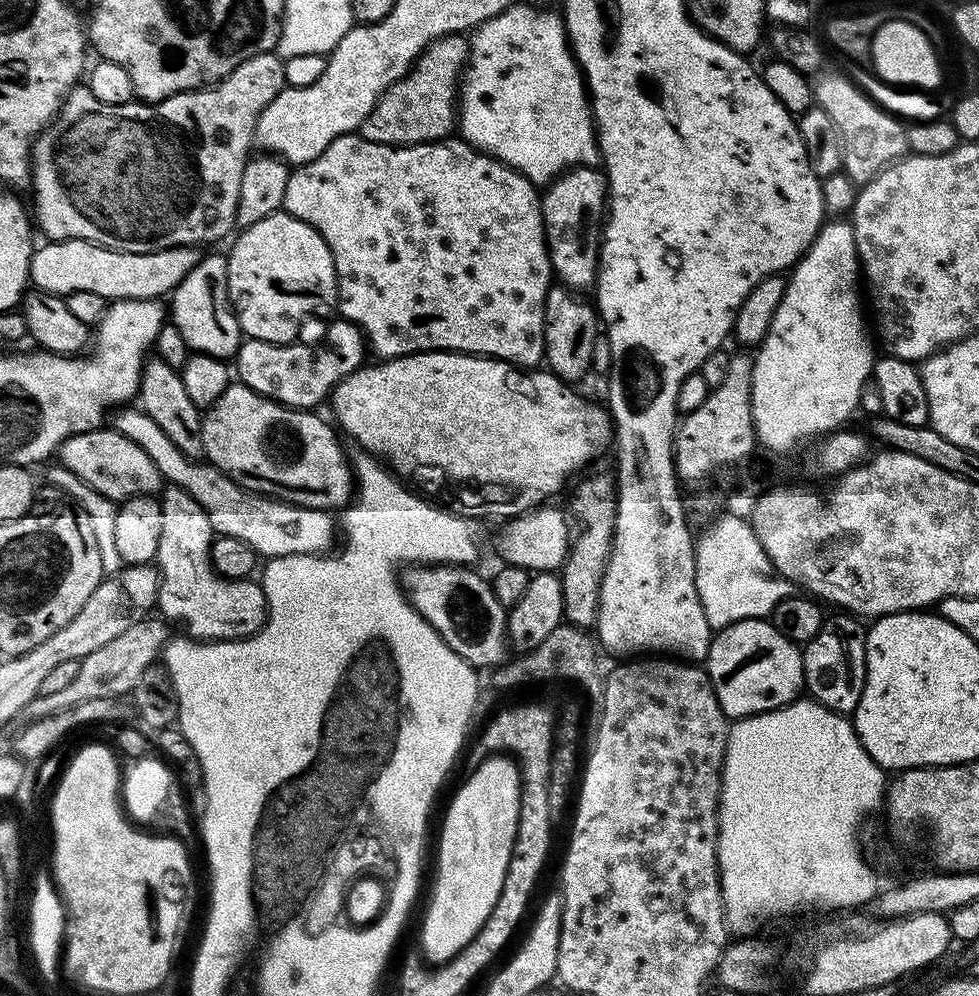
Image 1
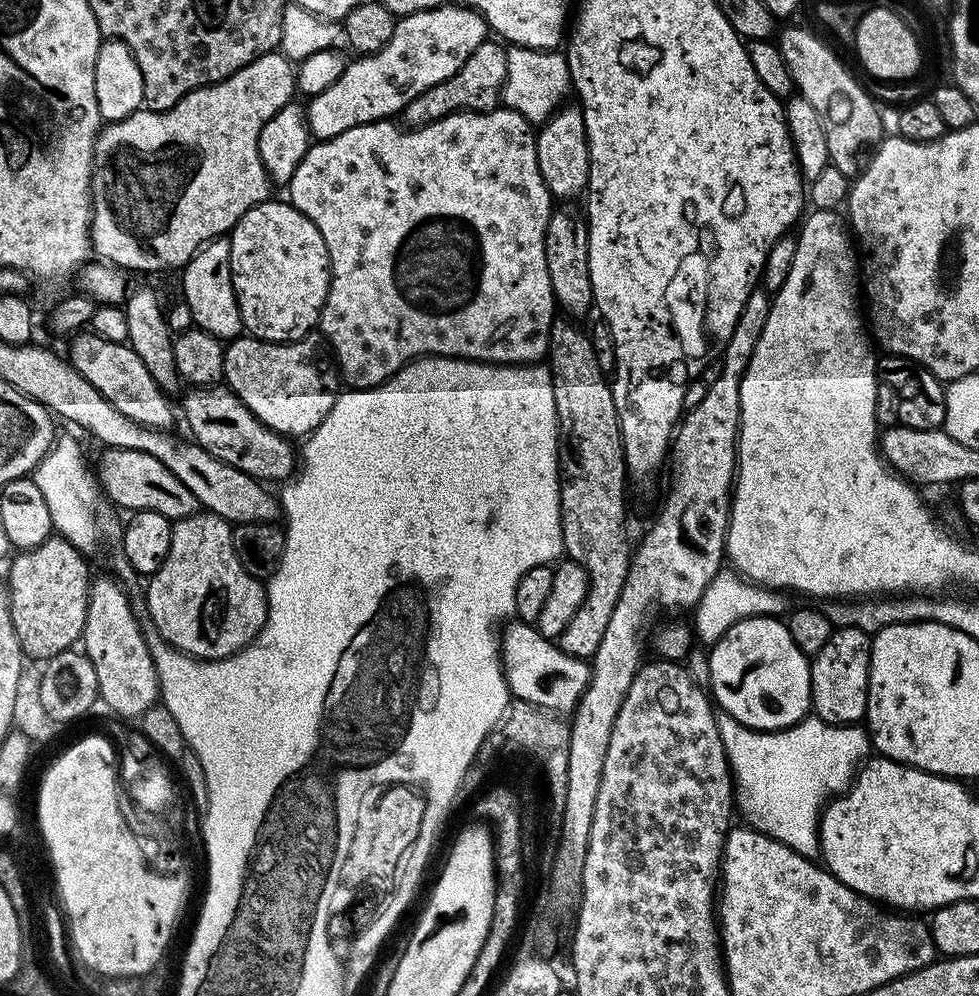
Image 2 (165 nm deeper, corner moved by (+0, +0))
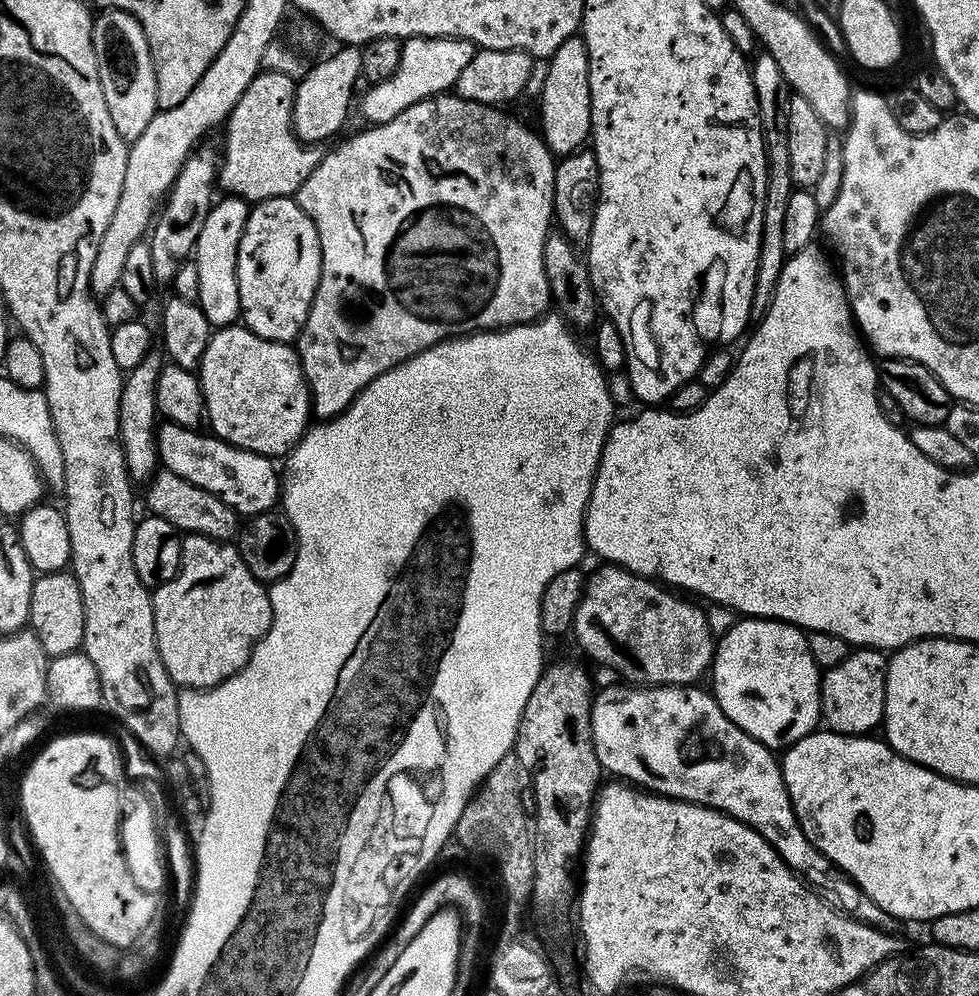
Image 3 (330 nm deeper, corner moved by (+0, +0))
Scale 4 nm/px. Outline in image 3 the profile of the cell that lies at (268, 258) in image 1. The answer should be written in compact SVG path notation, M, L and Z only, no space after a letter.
M279 196L253 203L238 242L236 273L243 327L258 338L283 344L295 341L310 314L321 266L318 230L295 198Z

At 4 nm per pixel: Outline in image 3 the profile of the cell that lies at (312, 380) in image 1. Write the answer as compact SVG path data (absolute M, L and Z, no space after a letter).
M243 326L217 328L206 346L206 354L202 354L200 359L198 379L200 392L204 396L206 424L208 420L212 427L209 428L211 435L242 450L257 452L269 458L287 457L310 427L308 416L313 415L312 395L308 393L300 356L291 343L258 338L258 334Z

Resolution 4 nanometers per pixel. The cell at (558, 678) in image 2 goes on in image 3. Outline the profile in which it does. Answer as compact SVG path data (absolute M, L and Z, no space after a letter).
M612 684L609 688L604 688L595 693L592 701L592 741L594 742L594 750L596 757L600 763L601 769L605 773L608 772L609 777L619 778L624 782L631 782L633 785L639 786L641 789L647 790L653 794L661 796L670 796L673 800L688 800L691 804L701 804L707 808L715 808L718 812L724 812L728 816L733 816L738 822L742 822L746 826L750 826L758 834L762 834L762 838L766 838L766 842L770 842L770 846L780 855L782 862L786 862L786 866L795 876L800 877L812 891L817 892L830 907L835 908L837 912L842 912L852 919L869 924L875 928L880 928L884 932L895 933L898 927L896 917L886 914L886 910L882 910L882 906L878 906L878 902L874 902L856 883L846 874L846 870L842 870L834 862L830 862L830 858L826 858L826 854L822 854L816 849L816 845L812 843L810 838L806 838L806 834L802 830L802 826L798 822L798 818L794 814L794 806L790 802L790 794L786 790L786 782L784 775L780 769L781 761L778 759L777 753L771 748L767 748L762 742L758 742L750 734L746 734L734 722L730 722L730 718L726 718L726 714L722 710L722 706L718 706L715 696L711 691L700 689L700 686L689 686L687 684L662 684L659 686L636 686L640 688L627 688L624 684Z

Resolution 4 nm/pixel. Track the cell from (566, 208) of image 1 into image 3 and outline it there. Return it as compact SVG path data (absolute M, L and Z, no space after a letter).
M583 35L566 38L552 56L547 57L546 78L538 97L540 125L538 131L544 137L544 145L559 158L579 152L589 143L592 135L590 114L590 58Z

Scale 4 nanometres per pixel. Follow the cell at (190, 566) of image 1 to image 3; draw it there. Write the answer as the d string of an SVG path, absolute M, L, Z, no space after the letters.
M195 534L183 537L178 574L152 592L152 609L162 666L166 666L166 674L180 690L213 688L241 672L250 654L256 649L257 642L272 625L272 603L268 597L268 588L258 578L254 578L250 570L246 570L246 562L242 562L240 551L231 543Z

